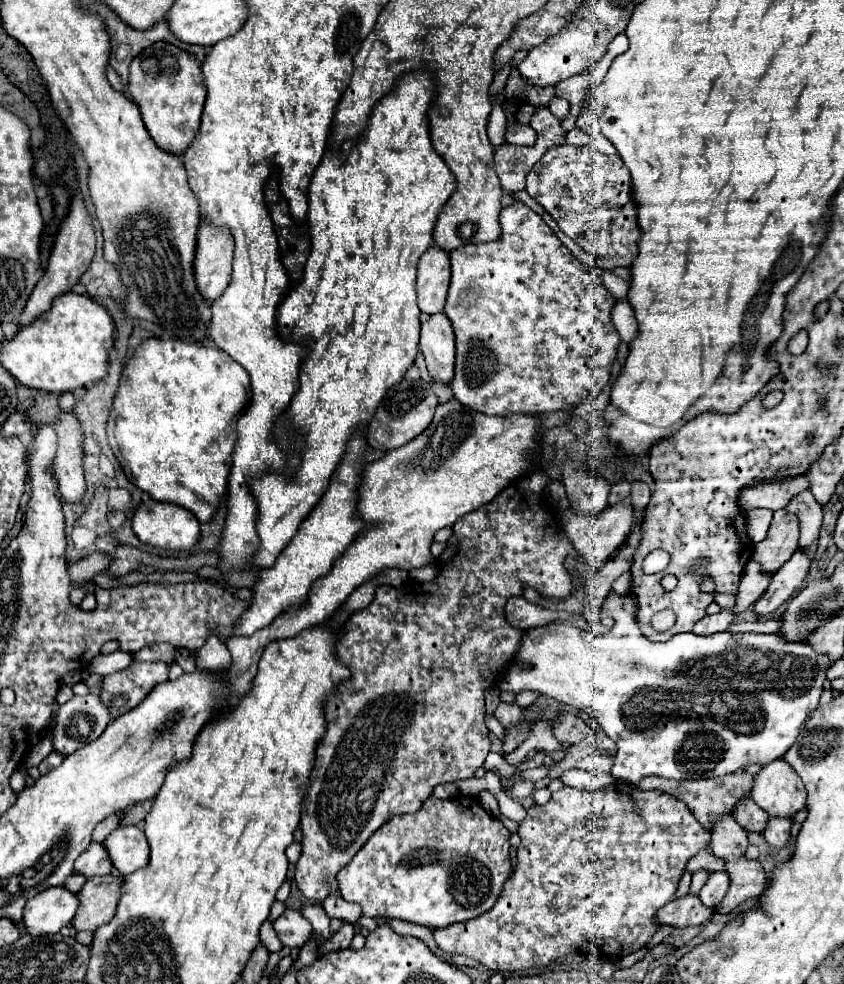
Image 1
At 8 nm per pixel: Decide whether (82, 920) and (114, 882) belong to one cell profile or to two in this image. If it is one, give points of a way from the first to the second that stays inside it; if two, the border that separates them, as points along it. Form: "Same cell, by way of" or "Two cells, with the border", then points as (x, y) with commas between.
Same cell, by way of (112, 886)

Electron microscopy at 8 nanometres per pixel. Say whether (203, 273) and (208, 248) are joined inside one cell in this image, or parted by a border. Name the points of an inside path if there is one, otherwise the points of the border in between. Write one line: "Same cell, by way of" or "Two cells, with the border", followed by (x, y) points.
Same cell, by way of (203, 261)

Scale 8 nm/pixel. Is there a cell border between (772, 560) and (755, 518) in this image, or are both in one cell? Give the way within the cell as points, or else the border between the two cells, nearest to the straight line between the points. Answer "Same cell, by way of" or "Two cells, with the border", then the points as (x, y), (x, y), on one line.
Two cells, with the border (753, 544), (759, 543), (760, 541), (763, 541), (766, 538), (768, 529), (771, 525), (771, 520), (773, 519), (773, 512)

